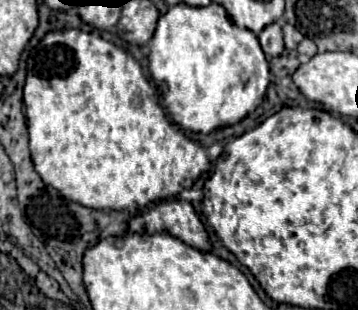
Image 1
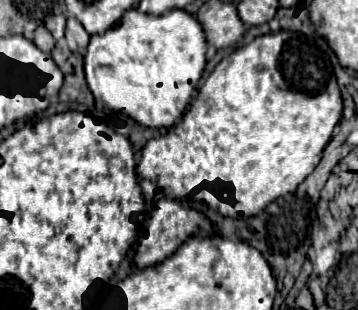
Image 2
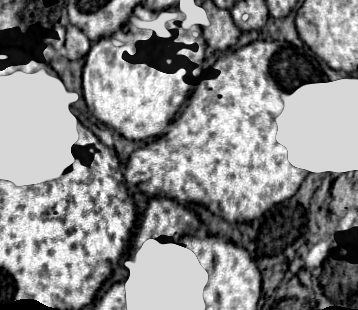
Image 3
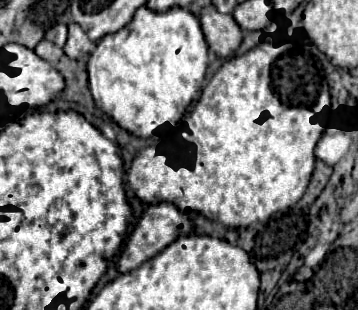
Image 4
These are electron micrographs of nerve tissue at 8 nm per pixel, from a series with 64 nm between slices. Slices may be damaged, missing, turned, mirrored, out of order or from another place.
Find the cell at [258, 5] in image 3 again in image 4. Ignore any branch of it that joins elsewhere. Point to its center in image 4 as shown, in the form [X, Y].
[256, 14]

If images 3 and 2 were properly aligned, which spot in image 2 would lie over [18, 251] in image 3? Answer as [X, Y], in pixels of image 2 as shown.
[24, 257]

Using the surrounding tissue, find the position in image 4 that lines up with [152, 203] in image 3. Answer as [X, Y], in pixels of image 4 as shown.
[154, 208]

